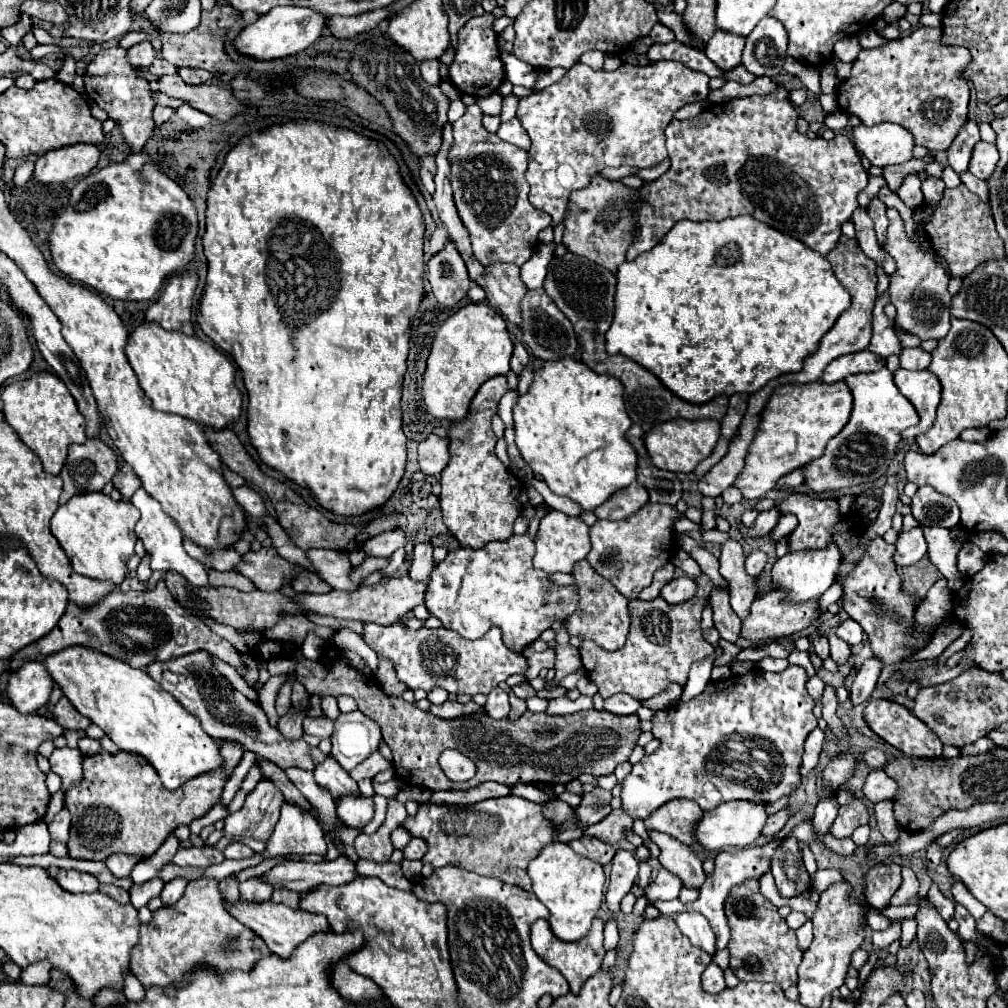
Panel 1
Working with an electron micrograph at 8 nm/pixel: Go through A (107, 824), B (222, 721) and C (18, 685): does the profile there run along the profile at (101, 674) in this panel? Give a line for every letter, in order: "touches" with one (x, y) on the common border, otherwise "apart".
A: touches (184, 782)
B: touches (183, 706)
C: touches (48, 672)

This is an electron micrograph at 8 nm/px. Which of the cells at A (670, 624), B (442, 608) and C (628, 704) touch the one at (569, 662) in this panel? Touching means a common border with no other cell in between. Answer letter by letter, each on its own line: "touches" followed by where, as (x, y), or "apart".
A: touches (580, 657)
B: touches (554, 620)
C: apart

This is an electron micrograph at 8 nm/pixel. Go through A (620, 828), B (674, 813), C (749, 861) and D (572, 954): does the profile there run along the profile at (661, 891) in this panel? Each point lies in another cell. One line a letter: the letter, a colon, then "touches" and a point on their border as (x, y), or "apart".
A: apart
B: apart
C: touches (663, 900)
D: apart

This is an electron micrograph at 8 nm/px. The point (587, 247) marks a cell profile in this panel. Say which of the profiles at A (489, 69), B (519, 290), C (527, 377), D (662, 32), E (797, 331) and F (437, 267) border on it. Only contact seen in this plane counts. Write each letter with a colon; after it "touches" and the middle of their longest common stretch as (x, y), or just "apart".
A: apart
B: apart
C: apart
D: apart
E: touches (619, 265)
F: apart

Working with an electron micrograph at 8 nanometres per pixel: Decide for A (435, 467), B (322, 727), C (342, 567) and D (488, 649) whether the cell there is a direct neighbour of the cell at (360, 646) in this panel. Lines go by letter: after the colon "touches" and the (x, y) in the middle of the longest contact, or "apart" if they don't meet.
A: apart
B: apart
C: apart
D: touches (369, 646)

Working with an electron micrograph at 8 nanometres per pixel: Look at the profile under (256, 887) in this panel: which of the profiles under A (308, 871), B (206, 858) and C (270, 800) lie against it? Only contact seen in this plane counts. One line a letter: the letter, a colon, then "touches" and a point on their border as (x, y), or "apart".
A: touches (265, 882)
B: apart
C: apart

